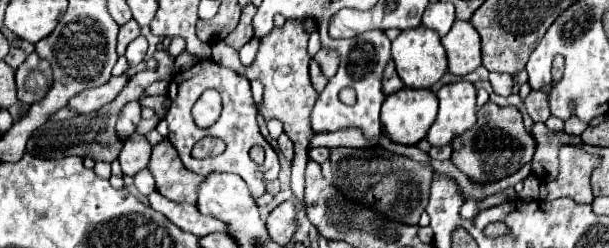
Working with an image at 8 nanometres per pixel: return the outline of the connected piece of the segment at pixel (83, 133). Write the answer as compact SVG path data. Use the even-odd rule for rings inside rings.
M166 37L160 45L160 49L154 53L154 57L158 59L158 67L156 71L142 71L142 73L136 73L130 83L122 89L122 93L118 95L118 99L114 99L112 103L108 103L106 107L94 111L94 113L88 113L88 115L76 115L74 119L68 119L68 121L48 121L44 123L42 127L38 127L38 131L34 131L34 135L30 137L28 141L28 147L26 151L34 157L46 157L46 159L62 159L62 157L68 157L68 155L78 155L78 157L92 157L94 161L106 161L106 163L112 163L118 153L120 153L120 147L122 147L122 141L116 137L116 131L114 131L114 125L116 125L116 117L120 113L120 109L128 103L128 101L136 101L142 91L154 83L154 81L170 81L174 77L174 57L170 55L168 49L171 42L171 38Z

